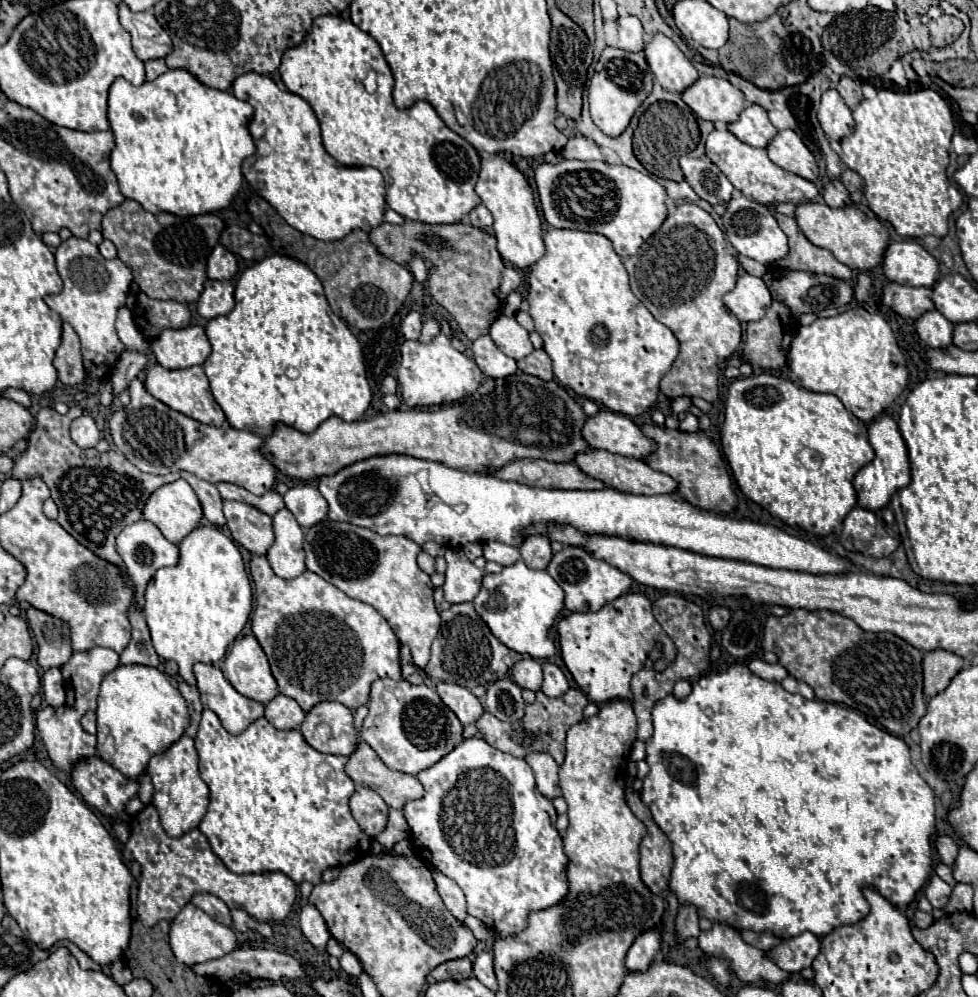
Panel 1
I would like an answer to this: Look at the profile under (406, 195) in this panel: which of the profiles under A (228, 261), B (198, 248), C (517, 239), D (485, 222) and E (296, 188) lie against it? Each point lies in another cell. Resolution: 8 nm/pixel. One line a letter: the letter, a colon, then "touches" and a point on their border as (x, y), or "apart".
A: apart
B: apart
C: touches (476, 182)
D: touches (472, 209)
E: touches (326, 150)

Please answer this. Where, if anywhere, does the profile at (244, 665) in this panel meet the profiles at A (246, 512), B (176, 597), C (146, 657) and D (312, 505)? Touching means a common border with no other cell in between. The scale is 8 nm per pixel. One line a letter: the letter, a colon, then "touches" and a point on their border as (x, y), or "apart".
A: apart
B: touches (228, 649)
C: apart
D: apart

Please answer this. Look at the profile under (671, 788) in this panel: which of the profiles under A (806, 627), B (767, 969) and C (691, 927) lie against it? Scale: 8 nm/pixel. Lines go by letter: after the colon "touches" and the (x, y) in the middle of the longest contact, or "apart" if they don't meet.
A: touches (863, 715)
B: touches (727, 924)
C: touches (694, 906)

